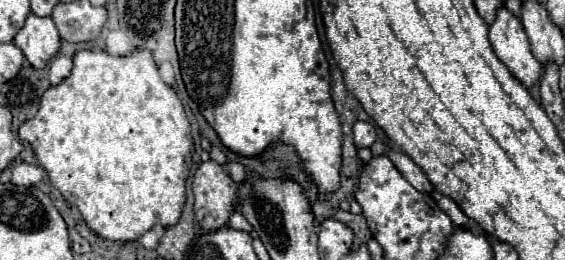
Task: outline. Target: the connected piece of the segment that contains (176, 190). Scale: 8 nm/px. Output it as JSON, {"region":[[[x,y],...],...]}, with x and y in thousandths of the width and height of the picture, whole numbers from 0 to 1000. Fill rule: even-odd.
{"region":[[[241,185],[227,215],[198,215],[184,192],[177,192],[177,200],[170,200],[170,192],[135,200],[131,208],[131,262],[127,262],[124,292],[113,300],[103,331],[88,331],[85,354],[78,354],[78,369],[71,377],[71,415],[67,415],[64,446],[57,462],[46,462],[35,485],[32,515],[35,515],[35,538],[57,554],[57,577],[60,577],[67,623],[74,631],[74,646],[85,662],[88,700],[106,731],[106,746],[113,754],[113,769],[120,785],[138,792],[145,838],[173,908],[191,915],[191,923],[230,931],[230,923],[248,915],[255,892],[262,892],[276,862],[308,869],[315,854],[322,800],[326,800],[326,777],[329,777],[326,738],[329,738],[329,685],[333,685],[342,635],[343,546],[340,546],[336,469],[329,454],[329,431],[326,431],[319,377],[312,369],[312,354],[301,331],[294,331],[287,315],[287,300],[280,292],[280,262],[276,262],[276,238],[269,223],[269,200],[262,200],[258,185]]]}

